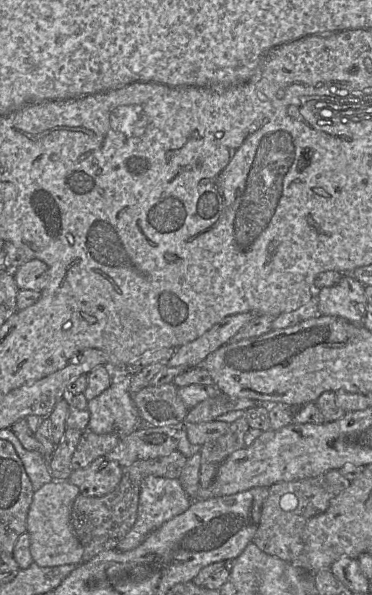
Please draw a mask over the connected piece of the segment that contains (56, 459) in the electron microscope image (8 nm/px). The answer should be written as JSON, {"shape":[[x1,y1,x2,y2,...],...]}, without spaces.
{"shape":[[68,428,53,454,49,458,49,469,53,480,68,480,73,469,71,458,81,438,82,431]]}

